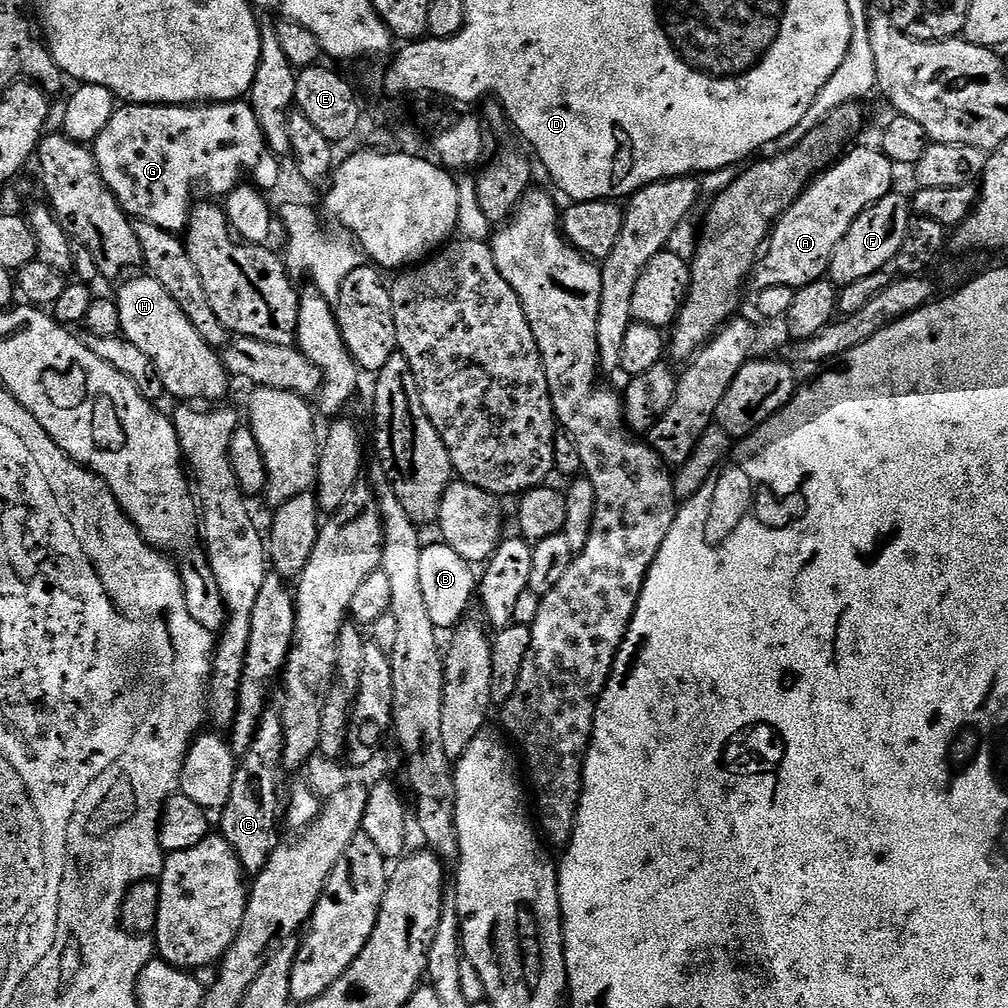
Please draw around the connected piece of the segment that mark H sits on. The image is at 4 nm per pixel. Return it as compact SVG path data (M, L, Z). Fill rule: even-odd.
M141 274L137 280L125 279L120 293L114 296L118 306L120 330L126 339L139 346L150 362L154 362L154 370L158 370L158 378L162 378L162 386L169 397L177 396L180 402L220 402L228 392L230 373L224 366L221 353L211 348L194 330L190 318L178 310L178 302L158 286L153 276Z

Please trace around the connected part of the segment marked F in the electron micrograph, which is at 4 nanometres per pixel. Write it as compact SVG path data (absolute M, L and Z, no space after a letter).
M893 190L886 198L868 207L854 226L846 230L846 238L838 242L832 261L828 263L827 275L837 289L850 286L850 282L859 282L875 272L883 272L895 261L898 249L902 247L902 238L906 238L906 226L914 215L909 197L899 196L898 192Z

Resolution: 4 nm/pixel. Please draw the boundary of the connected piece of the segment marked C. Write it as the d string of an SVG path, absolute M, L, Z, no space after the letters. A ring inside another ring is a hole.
M266 710L260 716L260 721L254 734L254 742L250 742L250 750L239 757L234 786L230 790L230 798L219 813L219 835L230 842L238 862L245 873L261 872L270 862L272 851L275 850L276 837L276 779L282 773L284 762L284 727L279 711Z

